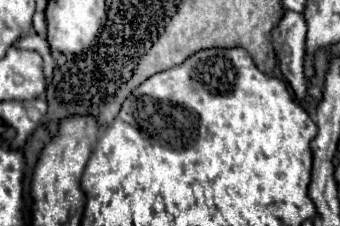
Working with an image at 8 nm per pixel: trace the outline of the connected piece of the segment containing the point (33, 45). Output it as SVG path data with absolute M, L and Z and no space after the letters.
M34 34L34 36L24 36L24 38L20 38L20 40L16 42L16 46L18 46L18 48L26 48L26 50L38 52L38 54L44 58L44 68L46 68L44 72L46 72L46 78L52 76L54 58L52 58L52 54L50 54L50 44L48 44L46 38L42 38L42 36L38 36L38 34Z

